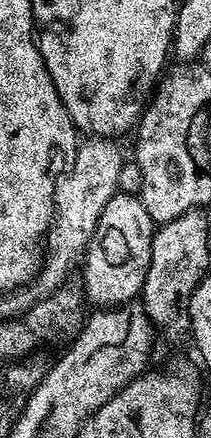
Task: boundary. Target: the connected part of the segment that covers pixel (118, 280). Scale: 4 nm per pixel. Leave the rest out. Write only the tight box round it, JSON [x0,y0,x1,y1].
[83,193,154,309]

